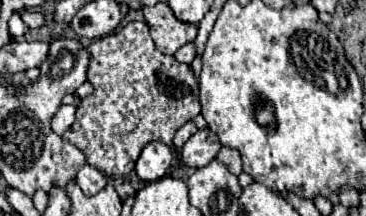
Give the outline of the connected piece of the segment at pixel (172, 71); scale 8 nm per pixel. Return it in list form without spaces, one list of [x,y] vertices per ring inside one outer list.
[[[145,21],[127,23],[121,31],[101,37],[87,47],[91,55],[87,81],[93,85],[93,95],[81,99],[77,107],[77,119],[71,131],[63,133],[63,137],[73,143],[87,159],[89,165],[97,167],[105,175],[129,175],[135,169],[135,161],[139,159],[141,149],[151,141],[161,141],[165,145],[173,145],[173,135],[187,121],[195,119],[201,113],[199,103],[199,81],[191,69],[191,65],[179,63],[173,55],[163,55],[151,35],[149,25]]]

